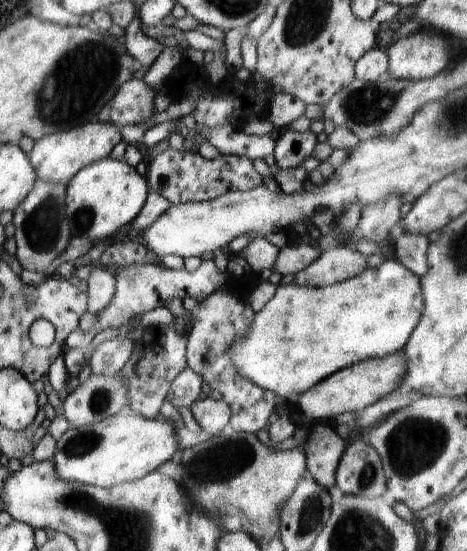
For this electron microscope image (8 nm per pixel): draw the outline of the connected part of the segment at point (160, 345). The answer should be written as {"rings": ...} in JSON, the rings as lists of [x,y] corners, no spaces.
{"rings":[[[175,317],[166,327],[158,329],[146,328],[143,335],[133,341],[133,347],[119,376],[125,379],[127,384],[127,406],[138,416],[147,419],[156,419],[160,414],[160,406],[164,404],[173,380],[187,367],[187,342],[189,331],[183,318]]]}

